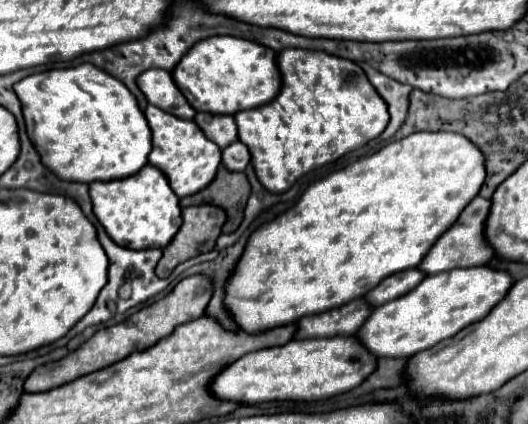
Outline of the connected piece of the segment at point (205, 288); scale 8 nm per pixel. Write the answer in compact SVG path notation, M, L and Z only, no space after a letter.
M192 275L192 277L182 279L166 297L162 297L160 301L154 301L152 305L136 311L124 323L116 323L112 327L100 329L84 345L80 345L76 351L68 353L60 361L36 367L30 373L30 377L26 377L24 391L30 391L30 393L50 391L50 389L60 387L64 383L70 383L70 381L74 381L74 379L78 379L82 375L88 375L92 371L100 371L100 369L104 369L104 367L108 367L112 363L118 363L124 357L128 357L130 353L134 353L134 351L144 351L148 347L156 345L162 337L170 335L178 325L202 317L210 297L212 297L212 283L210 283L208 277Z

